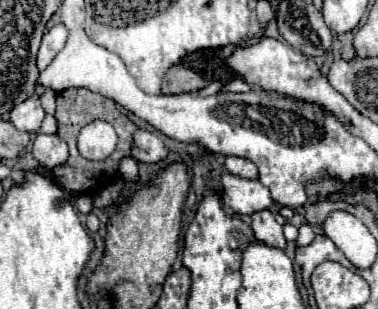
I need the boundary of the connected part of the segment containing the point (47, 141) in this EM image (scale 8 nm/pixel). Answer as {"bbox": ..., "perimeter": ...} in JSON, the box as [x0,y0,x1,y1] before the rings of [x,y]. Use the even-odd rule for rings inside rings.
{"bbox":[31,135,69,169],"perimeter":[[[37,135],[31,153],[47,169],[63,165],[69,157],[67,143],[59,135]]]}

